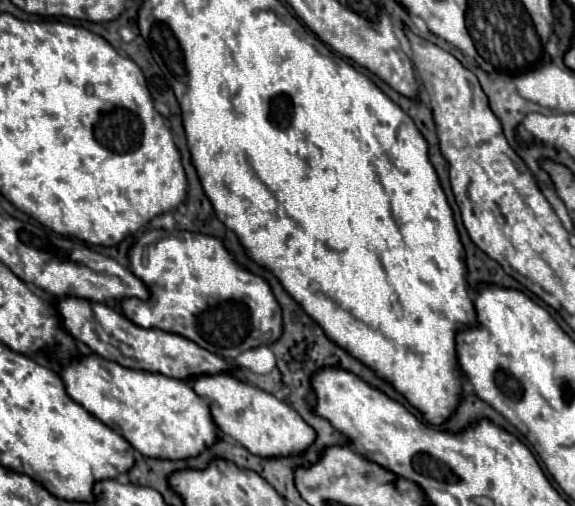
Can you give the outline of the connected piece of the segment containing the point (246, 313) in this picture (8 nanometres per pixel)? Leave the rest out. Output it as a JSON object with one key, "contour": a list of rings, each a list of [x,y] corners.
{"contour":[[[147,230],[129,248],[129,270],[147,286],[149,298],[123,298],[119,306],[123,316],[141,328],[179,334],[227,360],[281,336],[281,308],[277,300],[273,304],[269,284],[245,270],[221,238],[187,230]]]}

